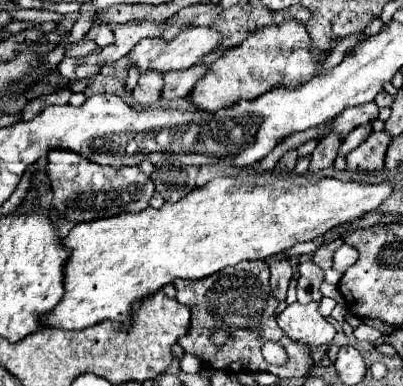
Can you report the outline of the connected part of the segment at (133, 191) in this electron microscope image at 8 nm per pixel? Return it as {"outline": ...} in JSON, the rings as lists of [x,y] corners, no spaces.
{"outline":[[[53,149],[47,155],[47,177],[53,189],[53,207],[55,213],[81,223],[95,221],[101,217],[113,217],[119,213],[137,213],[149,207],[149,199],[155,191],[155,185],[149,175],[145,175],[139,167],[129,169],[105,169],[85,157],[69,151],[69,149]]]}

